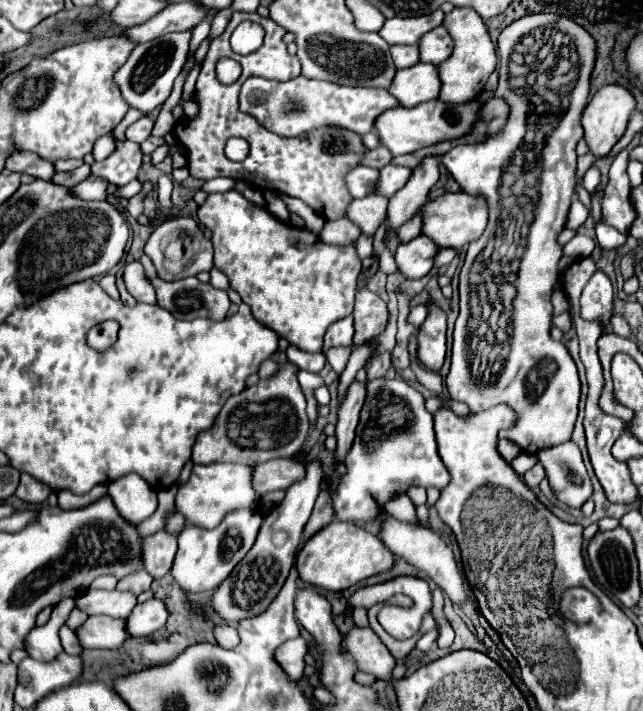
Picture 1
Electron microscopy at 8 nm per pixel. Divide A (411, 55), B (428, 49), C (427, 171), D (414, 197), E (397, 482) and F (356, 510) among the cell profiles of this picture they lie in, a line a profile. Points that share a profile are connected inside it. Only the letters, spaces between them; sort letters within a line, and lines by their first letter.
A
B
C D
E F

